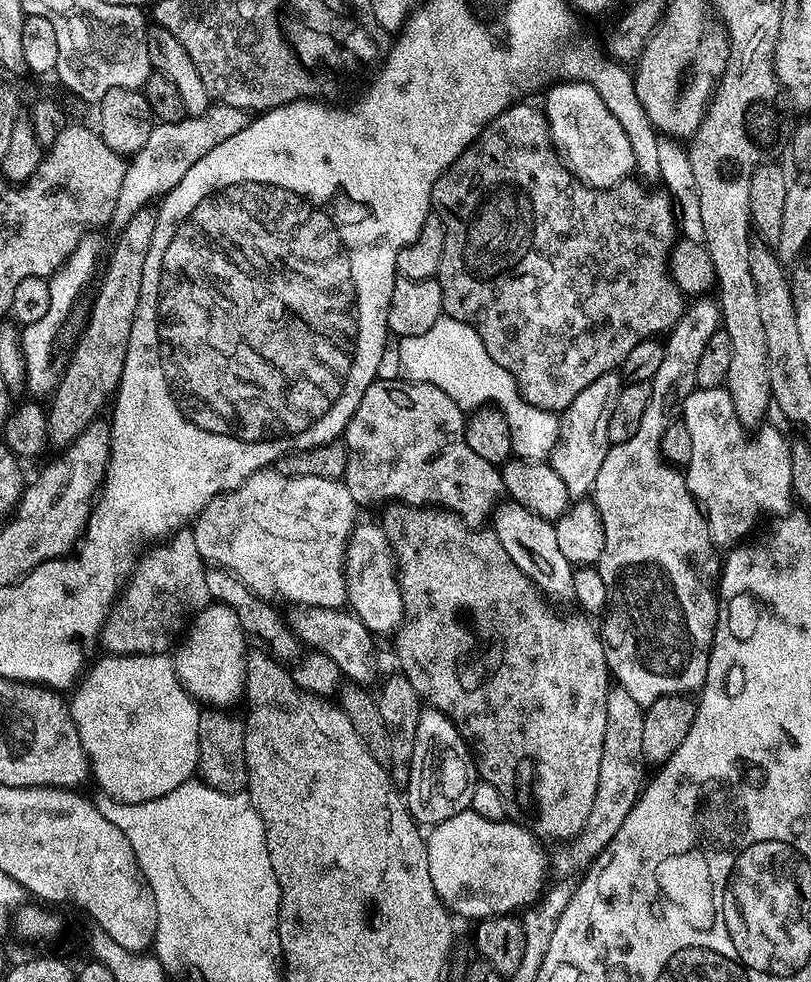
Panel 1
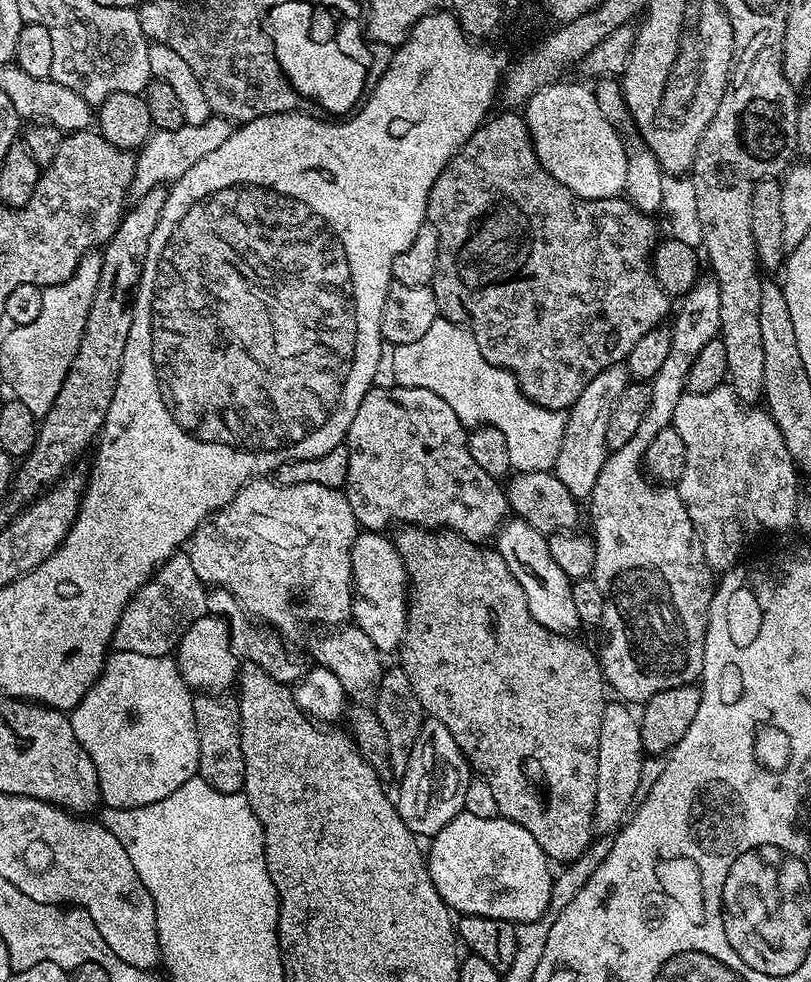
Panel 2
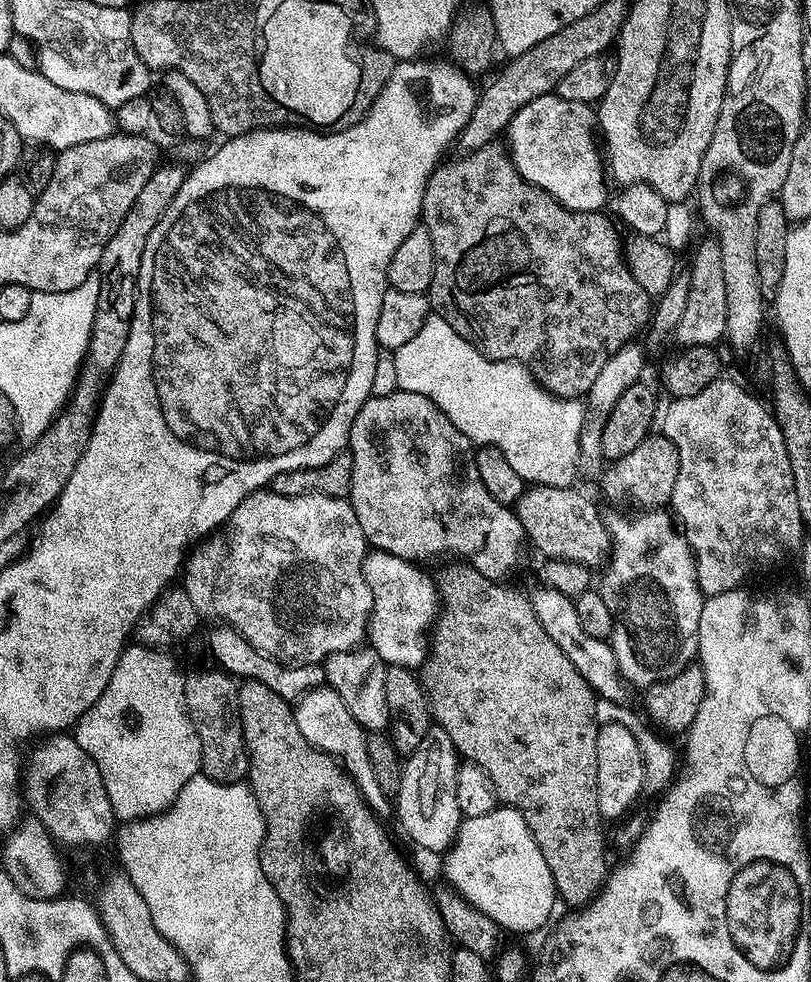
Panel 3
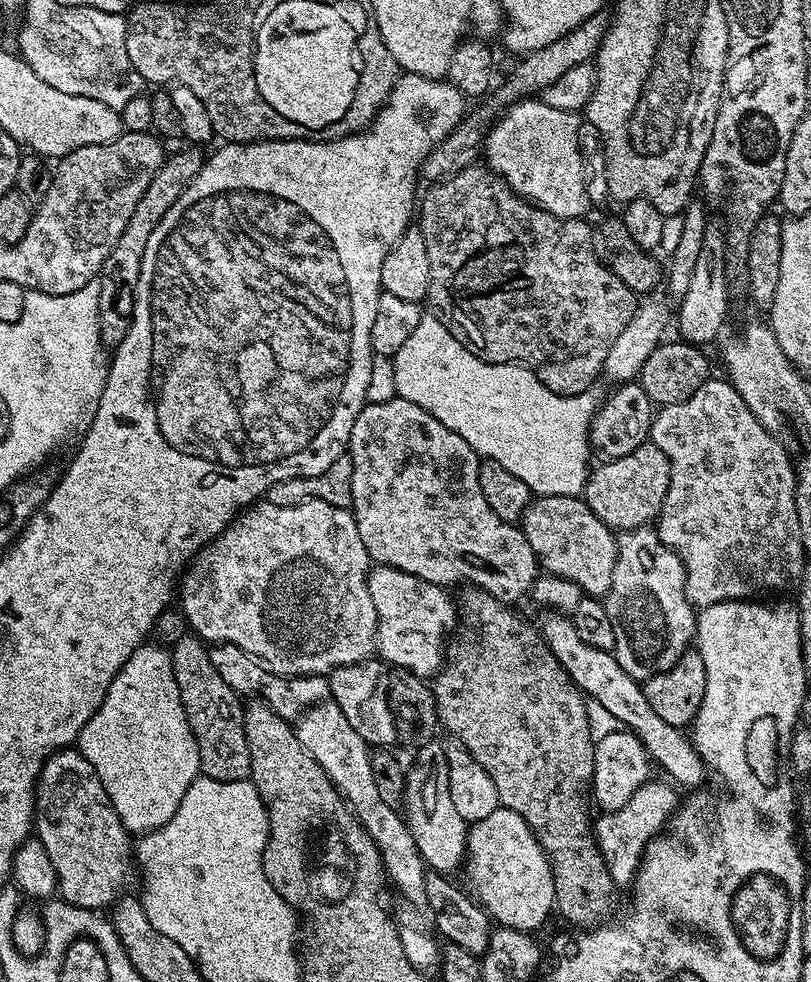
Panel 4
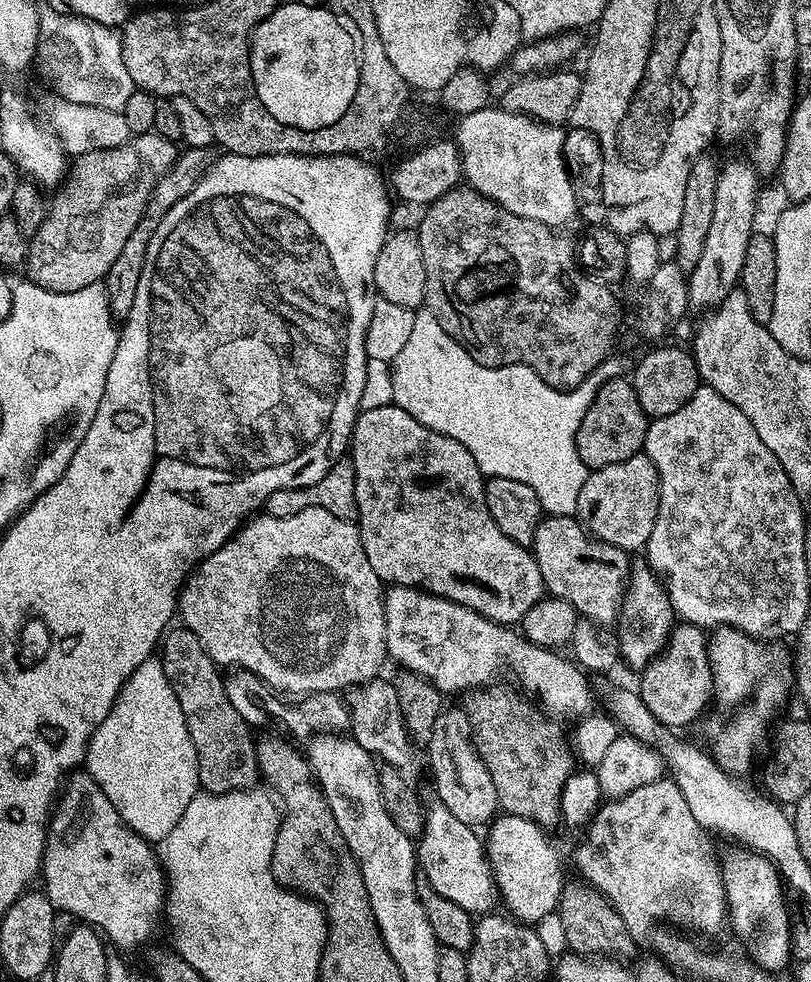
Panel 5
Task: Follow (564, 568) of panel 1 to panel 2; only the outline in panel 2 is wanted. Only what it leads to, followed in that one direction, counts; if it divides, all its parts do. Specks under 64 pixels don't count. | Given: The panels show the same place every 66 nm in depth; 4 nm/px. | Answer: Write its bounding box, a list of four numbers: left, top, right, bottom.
[494,518,581,634]

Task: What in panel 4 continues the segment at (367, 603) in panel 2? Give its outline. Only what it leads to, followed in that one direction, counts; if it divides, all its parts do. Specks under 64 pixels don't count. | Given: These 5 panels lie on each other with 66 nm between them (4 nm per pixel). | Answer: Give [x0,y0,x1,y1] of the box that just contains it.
[368,564,458,678]

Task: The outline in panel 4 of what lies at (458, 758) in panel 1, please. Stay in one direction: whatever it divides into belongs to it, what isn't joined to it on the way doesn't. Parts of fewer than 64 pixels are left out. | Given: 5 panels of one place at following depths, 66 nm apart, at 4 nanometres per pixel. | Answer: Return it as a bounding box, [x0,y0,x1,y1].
[402,742,469,874]

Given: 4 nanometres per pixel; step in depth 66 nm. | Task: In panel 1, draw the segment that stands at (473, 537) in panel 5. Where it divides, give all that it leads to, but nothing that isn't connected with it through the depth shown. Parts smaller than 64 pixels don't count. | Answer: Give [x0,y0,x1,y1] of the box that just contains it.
[342,378,504,525]

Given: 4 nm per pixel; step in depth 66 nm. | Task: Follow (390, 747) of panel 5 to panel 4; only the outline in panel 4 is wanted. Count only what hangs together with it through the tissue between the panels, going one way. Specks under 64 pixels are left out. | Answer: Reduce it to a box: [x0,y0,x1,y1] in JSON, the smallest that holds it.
[328,658,397,747]

